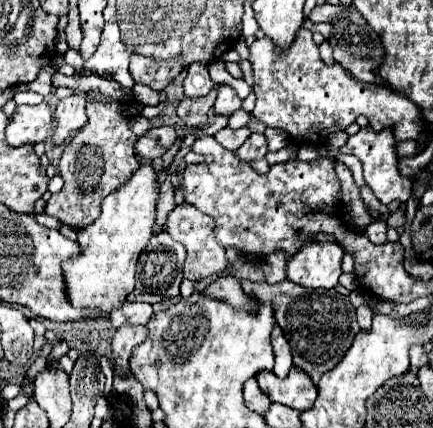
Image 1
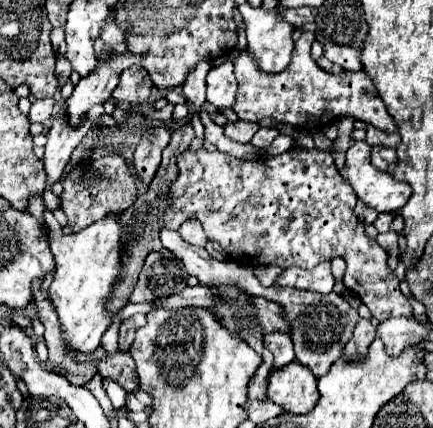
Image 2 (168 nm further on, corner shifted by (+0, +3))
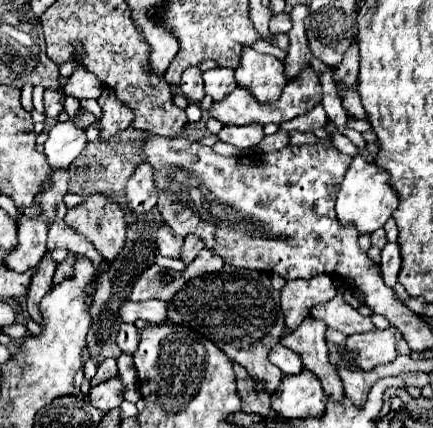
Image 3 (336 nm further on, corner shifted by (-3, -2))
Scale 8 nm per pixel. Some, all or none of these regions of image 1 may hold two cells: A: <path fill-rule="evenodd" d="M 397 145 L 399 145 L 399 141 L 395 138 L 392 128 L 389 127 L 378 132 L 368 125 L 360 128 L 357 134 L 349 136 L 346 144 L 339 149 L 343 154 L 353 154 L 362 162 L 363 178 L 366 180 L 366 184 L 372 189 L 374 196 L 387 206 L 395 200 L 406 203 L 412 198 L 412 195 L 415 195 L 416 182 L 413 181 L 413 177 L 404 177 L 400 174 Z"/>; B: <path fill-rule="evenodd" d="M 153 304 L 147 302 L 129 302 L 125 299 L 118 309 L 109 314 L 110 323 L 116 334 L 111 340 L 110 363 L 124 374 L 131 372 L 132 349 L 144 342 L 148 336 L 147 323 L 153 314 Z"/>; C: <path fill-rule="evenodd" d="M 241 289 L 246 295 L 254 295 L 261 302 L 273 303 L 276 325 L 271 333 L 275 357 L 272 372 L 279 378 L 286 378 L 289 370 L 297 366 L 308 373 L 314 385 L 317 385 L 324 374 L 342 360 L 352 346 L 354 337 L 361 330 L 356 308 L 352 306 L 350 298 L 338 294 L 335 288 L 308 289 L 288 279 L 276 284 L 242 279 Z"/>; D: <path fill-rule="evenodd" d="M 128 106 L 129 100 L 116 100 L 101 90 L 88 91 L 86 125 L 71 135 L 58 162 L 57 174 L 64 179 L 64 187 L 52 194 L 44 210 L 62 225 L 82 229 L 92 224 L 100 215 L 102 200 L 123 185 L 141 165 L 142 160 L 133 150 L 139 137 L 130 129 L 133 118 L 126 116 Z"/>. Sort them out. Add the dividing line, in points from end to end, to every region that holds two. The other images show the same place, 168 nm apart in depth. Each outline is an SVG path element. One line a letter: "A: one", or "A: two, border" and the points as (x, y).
A: one
B: two, border (146, 325), (125, 321), (116, 329)
C: two, border (276, 325), (282, 330), (282, 334), (290, 348), (293, 365)
D: one

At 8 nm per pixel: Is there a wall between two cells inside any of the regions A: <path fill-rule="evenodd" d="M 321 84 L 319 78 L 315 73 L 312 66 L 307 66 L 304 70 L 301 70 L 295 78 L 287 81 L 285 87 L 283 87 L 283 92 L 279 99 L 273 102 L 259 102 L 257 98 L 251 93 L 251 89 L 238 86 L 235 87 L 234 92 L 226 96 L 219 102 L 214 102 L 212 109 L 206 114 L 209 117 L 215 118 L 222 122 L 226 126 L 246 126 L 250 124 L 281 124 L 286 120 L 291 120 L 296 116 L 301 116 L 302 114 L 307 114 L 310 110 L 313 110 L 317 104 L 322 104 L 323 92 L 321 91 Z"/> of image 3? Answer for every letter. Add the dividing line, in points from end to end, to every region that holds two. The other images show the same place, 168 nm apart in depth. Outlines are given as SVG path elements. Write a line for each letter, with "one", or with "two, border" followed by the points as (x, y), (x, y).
A: one

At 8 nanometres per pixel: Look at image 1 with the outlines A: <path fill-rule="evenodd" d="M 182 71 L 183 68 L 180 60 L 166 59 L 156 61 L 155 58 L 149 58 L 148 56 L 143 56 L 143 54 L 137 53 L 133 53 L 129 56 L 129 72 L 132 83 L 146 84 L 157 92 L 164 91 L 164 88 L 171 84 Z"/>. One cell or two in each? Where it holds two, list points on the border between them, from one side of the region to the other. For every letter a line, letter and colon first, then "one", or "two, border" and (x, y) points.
A: one

